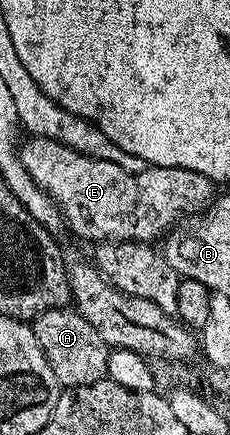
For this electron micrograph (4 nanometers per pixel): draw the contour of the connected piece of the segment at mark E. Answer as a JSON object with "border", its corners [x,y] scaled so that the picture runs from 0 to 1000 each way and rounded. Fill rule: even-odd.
{"border":[[[152,310],[83,336],[78,349],[113,393],[148,411],[165,432],[226,451],[261,490],[278,497],[291,524],[317,526],[339,543],[417,545],[457,554],[617,554],[674,556],[709,547],[770,513],[796,510],[822,494],[874,487],[926,460],[930,421],[861,393],[778,389],[774,384],[630,384],[596,398],[552,398],[513,375],[478,375],[461,366],[409,366],[391,356],[357,356],[261,324],[226,324],[209,315]]]}

